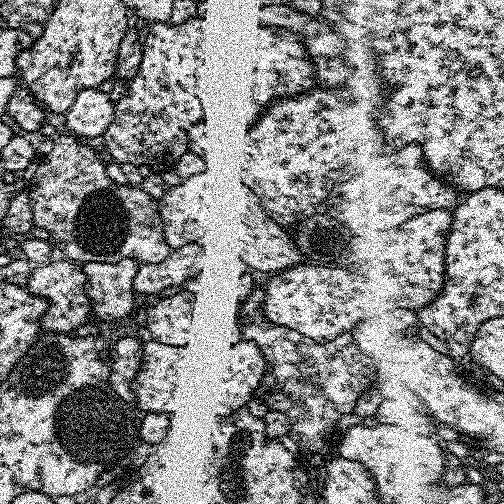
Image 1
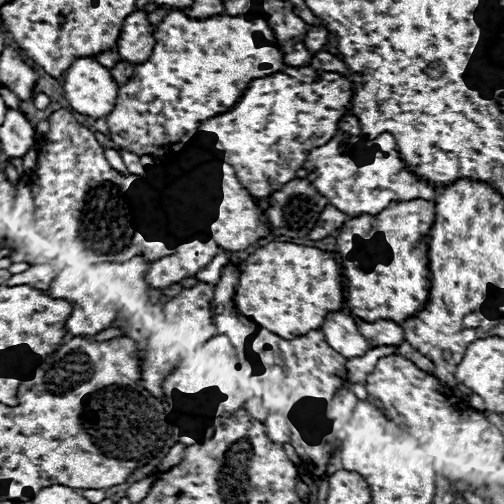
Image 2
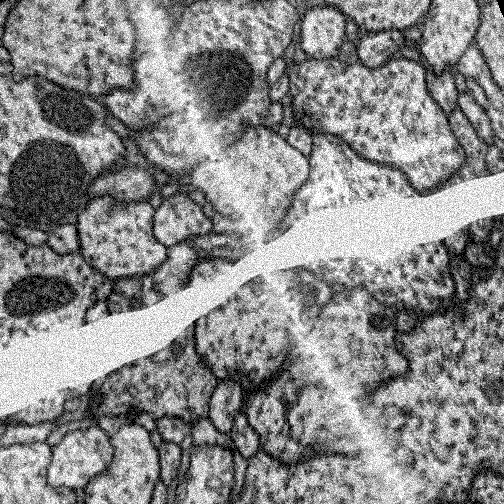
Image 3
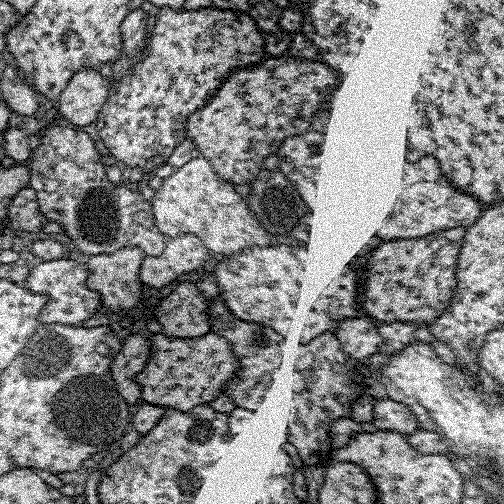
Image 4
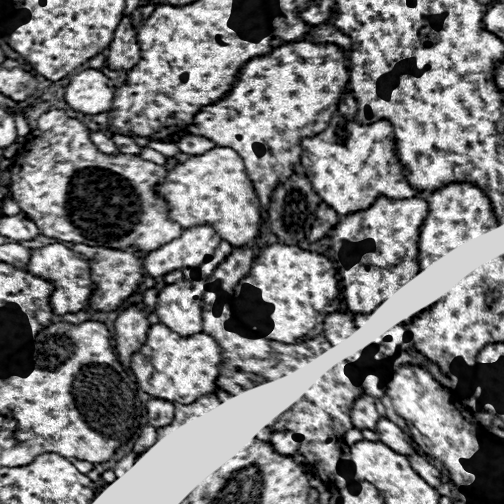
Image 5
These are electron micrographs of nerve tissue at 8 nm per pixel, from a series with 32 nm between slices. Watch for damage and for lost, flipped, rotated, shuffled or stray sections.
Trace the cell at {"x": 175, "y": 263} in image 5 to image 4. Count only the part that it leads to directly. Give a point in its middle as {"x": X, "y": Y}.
{"x": 181, "y": 255}

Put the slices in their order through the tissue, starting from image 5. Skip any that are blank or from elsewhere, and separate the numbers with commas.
5, 3, 2, 1, 4

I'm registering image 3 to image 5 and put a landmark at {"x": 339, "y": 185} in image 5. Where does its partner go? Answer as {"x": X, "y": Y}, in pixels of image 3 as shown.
{"x": 333, "y": 331}

